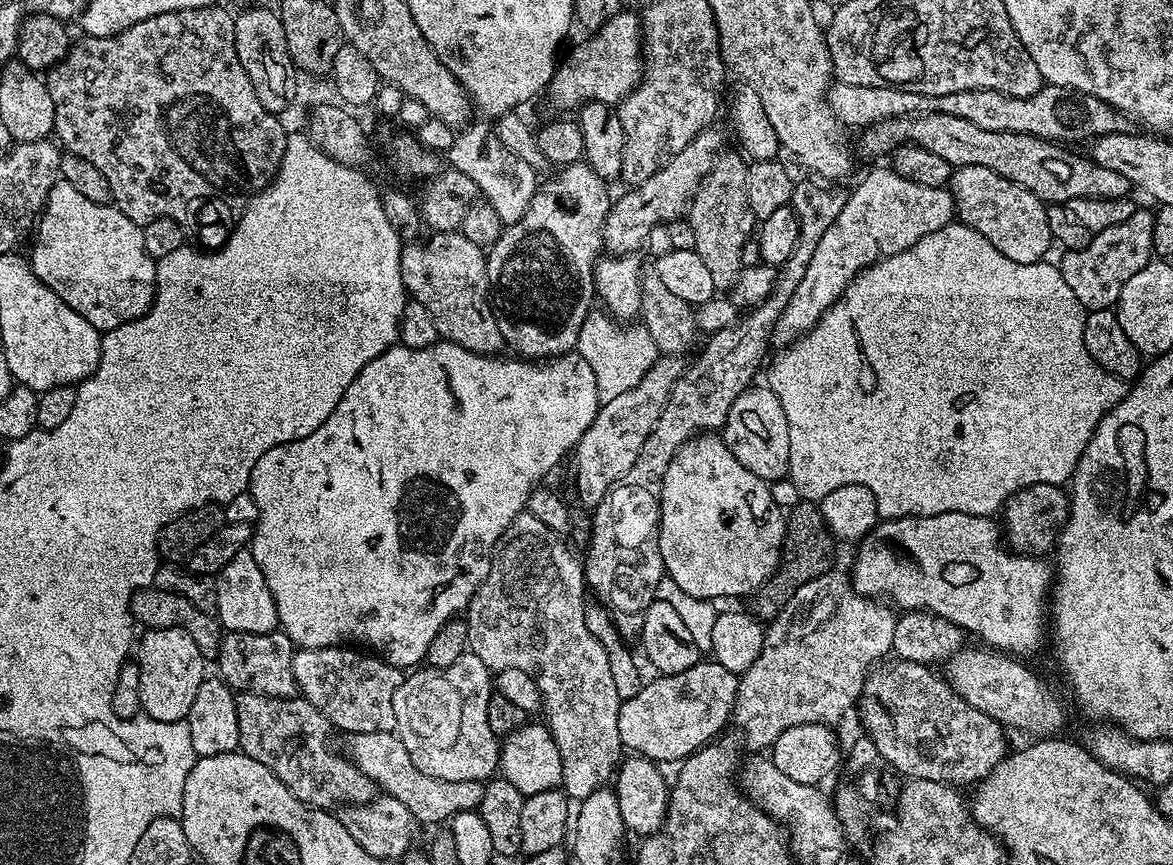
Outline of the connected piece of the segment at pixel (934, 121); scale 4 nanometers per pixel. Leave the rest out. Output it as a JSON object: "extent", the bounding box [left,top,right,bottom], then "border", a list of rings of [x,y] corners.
{"extent":[859,112,1134,205],"border":[[[926,112],[915,116],[899,116],[871,124],[859,133],[860,148],[868,156],[884,156],[895,152],[904,144],[916,144],[926,150],[933,151],[946,162],[952,164],[953,169],[962,166],[986,166],[986,170],[994,170],[1002,178],[1030,190],[1045,205],[1067,204],[1074,198],[1122,198],[1133,191],[1134,185],[1126,178],[1126,174],[1118,174],[1118,170],[1106,170],[1106,166],[1098,166],[1087,155],[1079,156],[1071,152],[1071,147],[1061,146],[1059,143],[1043,140],[1032,136],[1028,132],[999,132],[998,130],[982,130],[982,126],[974,126],[974,122],[966,122],[966,118],[954,118],[954,114],[941,112]]]}

